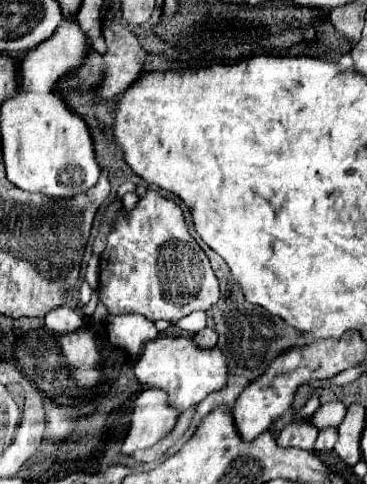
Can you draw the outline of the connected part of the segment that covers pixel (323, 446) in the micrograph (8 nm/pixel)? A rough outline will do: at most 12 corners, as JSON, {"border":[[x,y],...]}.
{"border":[[335,428],[317,436],[315,450],[329,452],[337,442]]}

